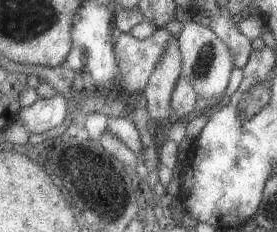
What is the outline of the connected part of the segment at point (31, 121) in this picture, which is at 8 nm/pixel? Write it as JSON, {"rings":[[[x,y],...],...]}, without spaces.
{"rings":[[[61,94],[41,98],[31,106],[22,108],[18,121],[23,123],[29,133],[47,132],[51,128],[61,129],[61,122],[67,112],[66,106],[67,100]]]}

